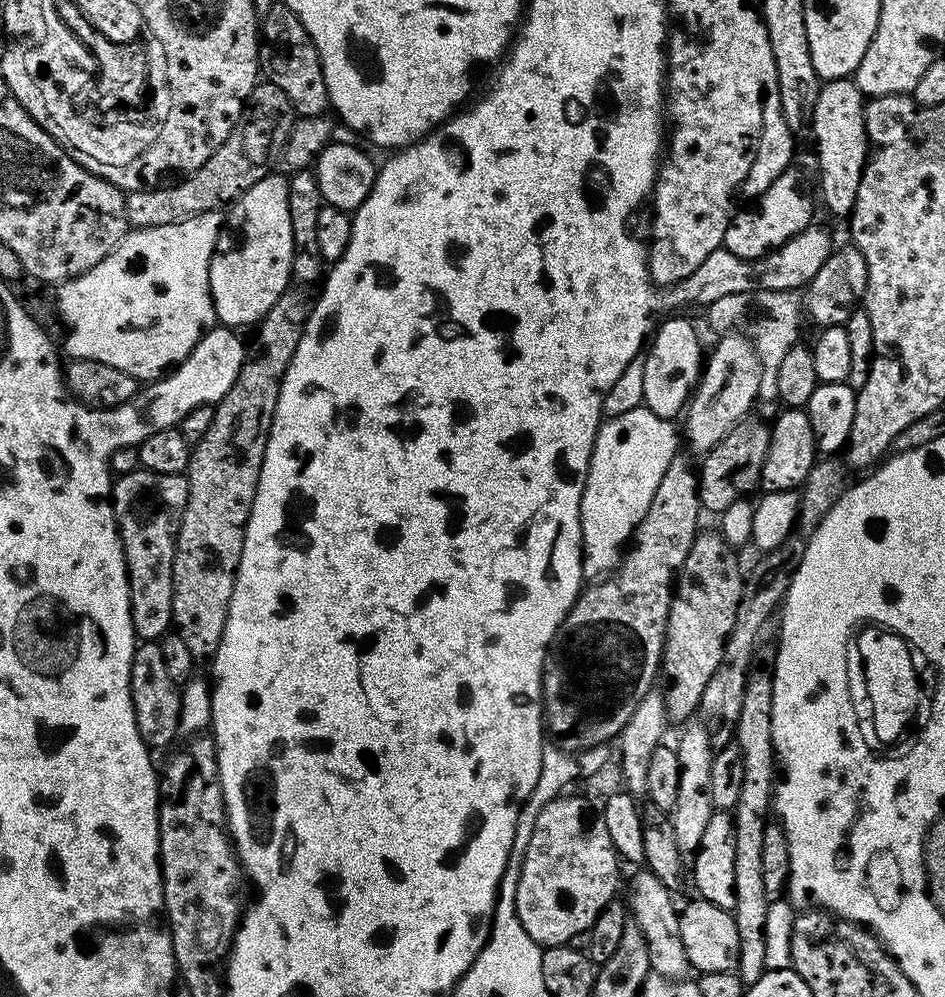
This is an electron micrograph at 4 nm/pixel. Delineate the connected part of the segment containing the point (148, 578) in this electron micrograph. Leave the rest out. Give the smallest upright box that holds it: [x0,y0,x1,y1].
[110,470,188,642]

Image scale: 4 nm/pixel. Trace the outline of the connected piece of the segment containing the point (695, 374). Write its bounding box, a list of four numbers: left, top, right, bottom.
[642,314,702,418]

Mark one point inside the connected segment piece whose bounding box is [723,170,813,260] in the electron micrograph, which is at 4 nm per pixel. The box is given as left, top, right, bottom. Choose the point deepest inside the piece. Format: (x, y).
(783, 210)

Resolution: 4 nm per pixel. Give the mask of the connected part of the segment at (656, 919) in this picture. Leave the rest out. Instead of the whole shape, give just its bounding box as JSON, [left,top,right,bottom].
[626,870,690,981]

